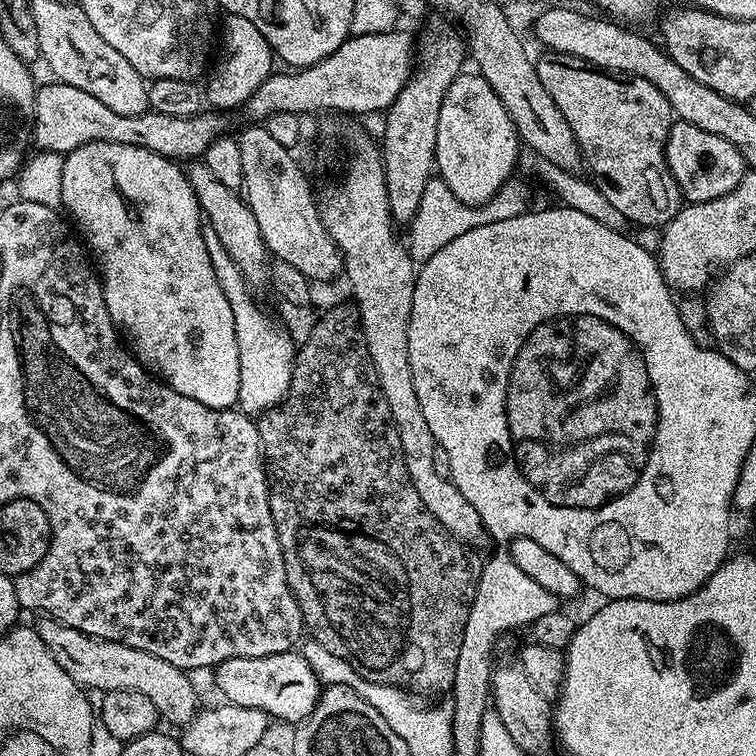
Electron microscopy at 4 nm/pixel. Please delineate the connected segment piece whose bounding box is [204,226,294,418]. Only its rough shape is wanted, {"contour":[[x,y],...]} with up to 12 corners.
{"contour":[[212,228],[206,250],[234,314],[238,408],[290,390],[294,343],[260,309]]}

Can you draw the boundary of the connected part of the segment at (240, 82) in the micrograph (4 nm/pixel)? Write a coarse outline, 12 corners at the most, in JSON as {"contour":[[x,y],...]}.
{"contour":[[227,15],[206,84],[215,109],[239,109],[273,73],[265,36]]}

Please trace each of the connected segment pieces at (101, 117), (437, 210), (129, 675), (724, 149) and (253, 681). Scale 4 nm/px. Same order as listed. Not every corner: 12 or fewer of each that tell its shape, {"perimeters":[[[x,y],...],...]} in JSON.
{"perimeters":[[[78,86],[36,89],[34,144],[67,154],[101,140],[192,162],[229,131],[201,110],[114,114]],[[444,180],[422,190],[406,236],[413,261],[429,260],[490,222],[529,211],[528,188],[506,181],[479,206]],[[52,617],[36,624],[79,686],[134,690],[161,721],[196,717],[185,669]],[[673,123],[664,158],[688,204],[730,194],[746,173],[726,138]],[[296,650],[216,665],[229,704],[299,722],[322,685]]]}

